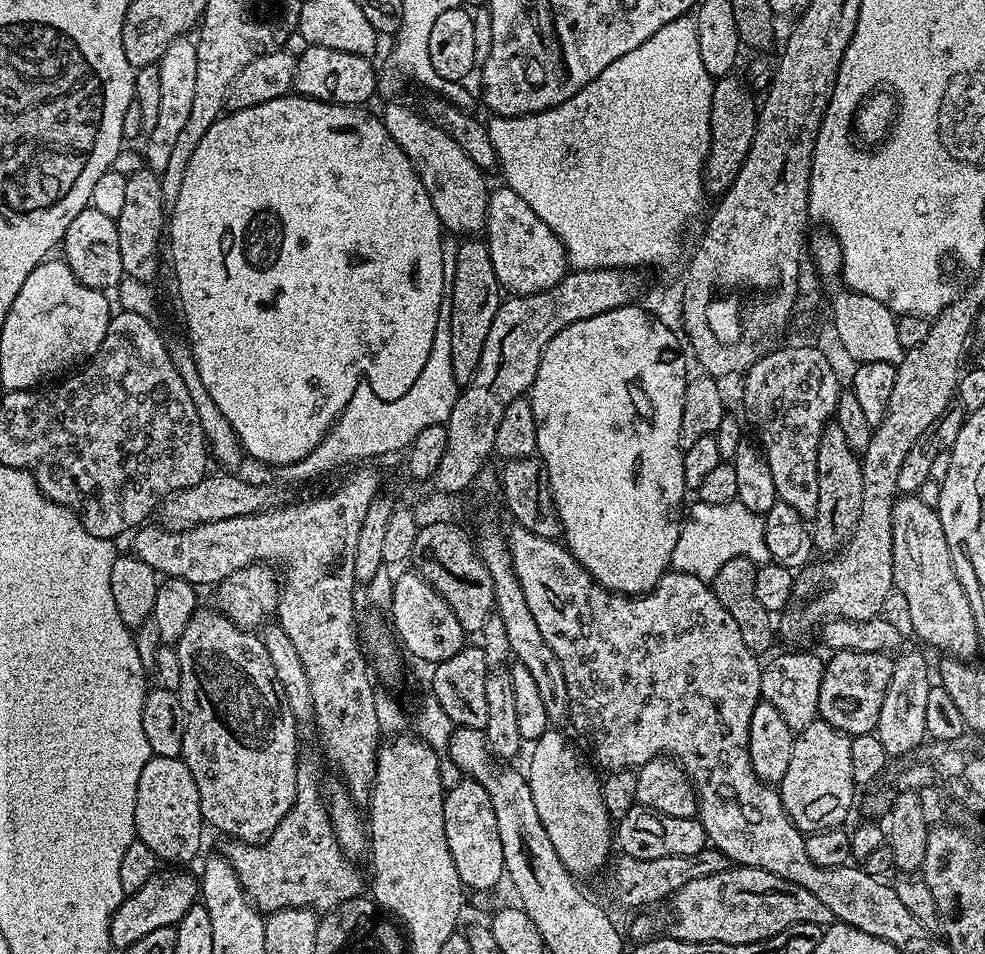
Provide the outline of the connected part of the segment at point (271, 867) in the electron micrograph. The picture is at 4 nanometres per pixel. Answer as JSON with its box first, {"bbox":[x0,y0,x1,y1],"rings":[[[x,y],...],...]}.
{"bbox":[226,771,366,913],"rings":[[[297,771],[296,801],[278,822],[276,829],[263,842],[227,841],[226,855],[244,887],[248,899],[261,913],[277,912],[283,908],[331,910],[357,899],[365,891],[366,880],[360,877],[353,861],[338,846],[328,817],[322,788],[316,785],[312,772]]]}

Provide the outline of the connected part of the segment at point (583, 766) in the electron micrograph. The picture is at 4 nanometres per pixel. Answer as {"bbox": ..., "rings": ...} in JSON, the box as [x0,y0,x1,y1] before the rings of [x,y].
{"bbox":[526,728,614,878],"rings":[[[555,728],[545,731],[531,748],[526,779],[546,835],[568,872],[577,878],[592,876],[609,863],[614,852],[614,821],[602,802],[601,781],[598,776],[596,780],[581,754]]]}

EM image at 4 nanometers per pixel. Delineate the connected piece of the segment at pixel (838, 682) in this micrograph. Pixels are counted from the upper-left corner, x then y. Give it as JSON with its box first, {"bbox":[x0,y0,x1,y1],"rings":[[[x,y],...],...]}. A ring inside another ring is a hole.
{"bbox":[818,650,893,738],"rings":[[[858,650],[832,652],[829,657],[822,674],[822,690],[818,690],[819,719],[849,738],[875,733],[882,700],[890,683],[893,657],[886,652]]]}

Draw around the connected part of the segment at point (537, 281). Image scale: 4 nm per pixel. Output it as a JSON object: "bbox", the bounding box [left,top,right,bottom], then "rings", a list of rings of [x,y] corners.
{"bbox":[483,187,569,296],"rings":[[[499,187],[489,191],[483,235],[500,287],[514,296],[548,292],[569,271],[566,250],[554,230],[550,230],[550,226],[546,226],[546,222],[542,222],[542,218],[538,218],[538,214],[534,214],[534,210],[530,210],[512,188]]]}

